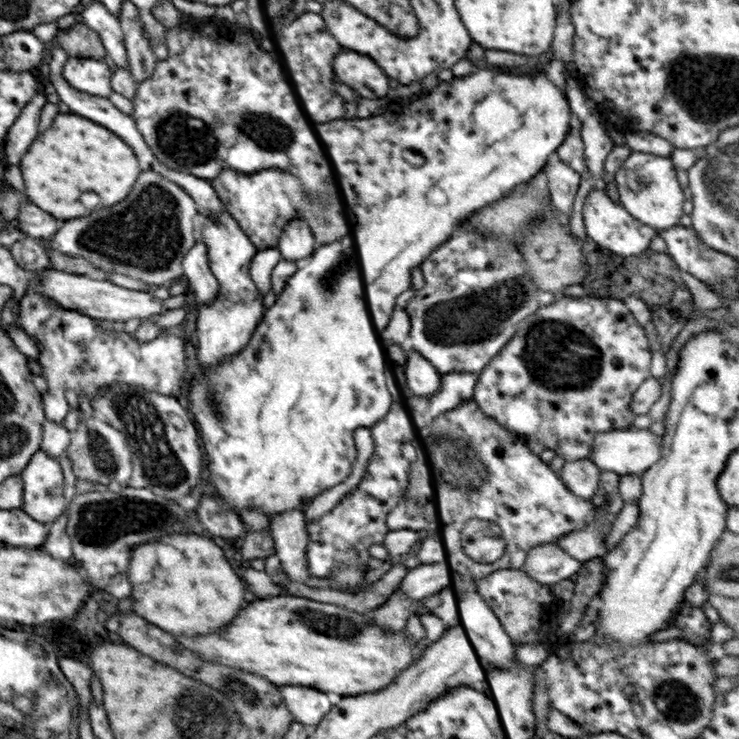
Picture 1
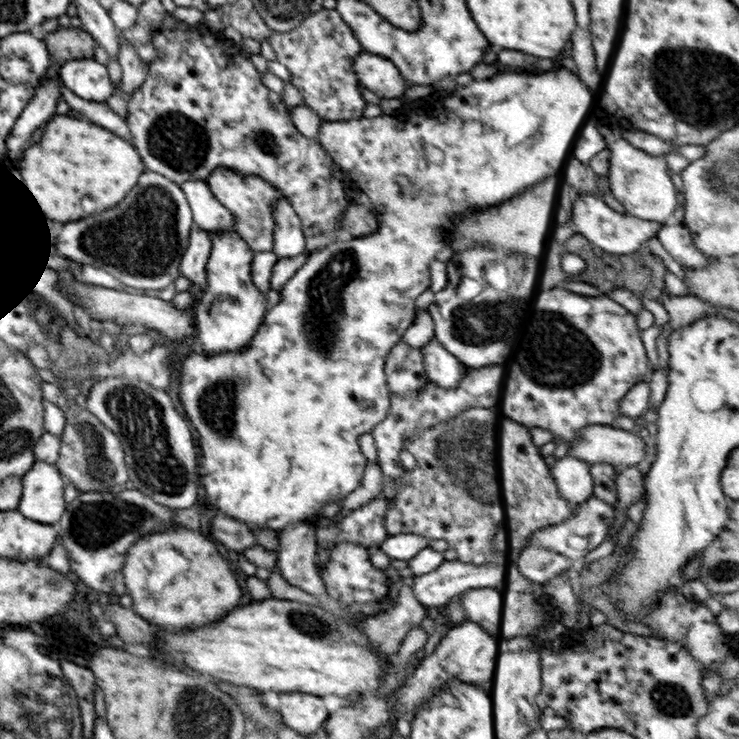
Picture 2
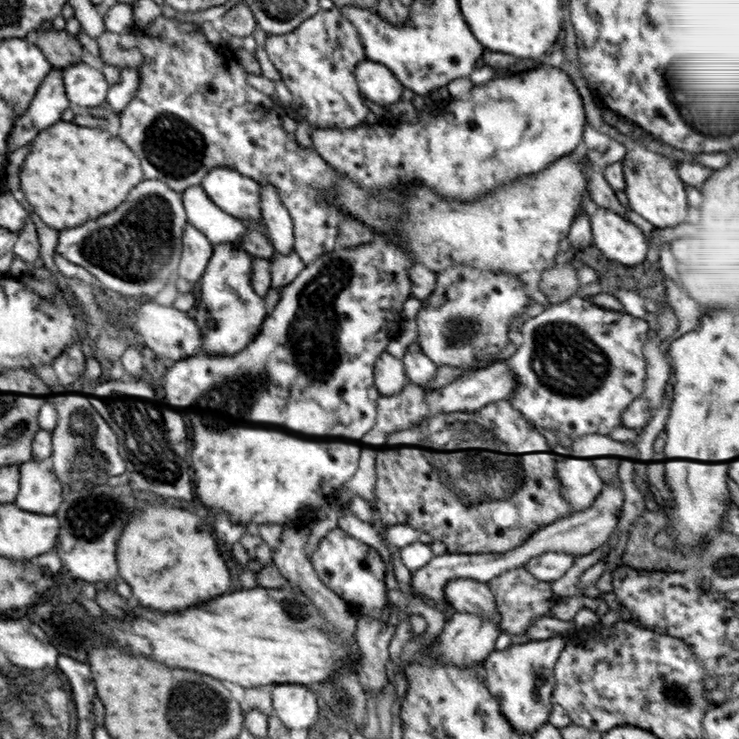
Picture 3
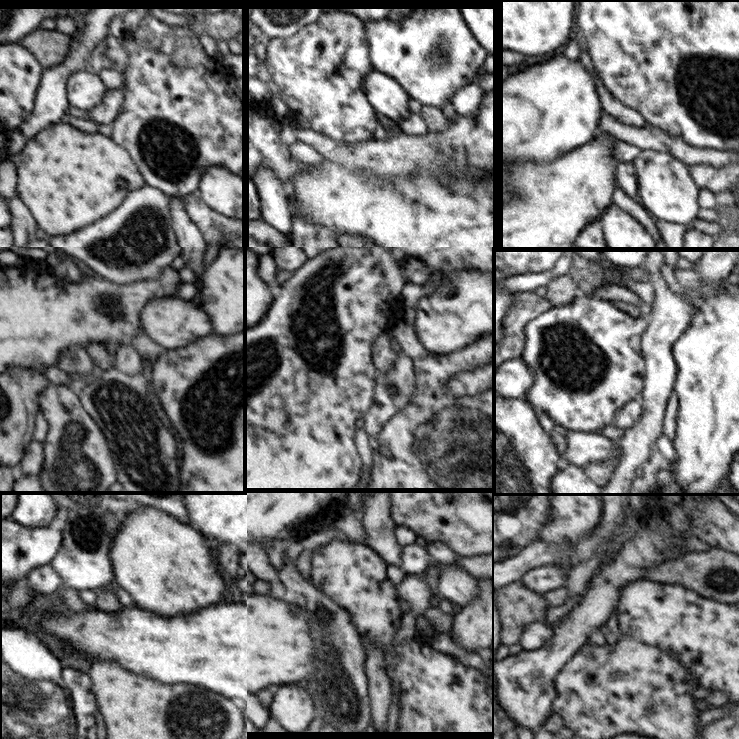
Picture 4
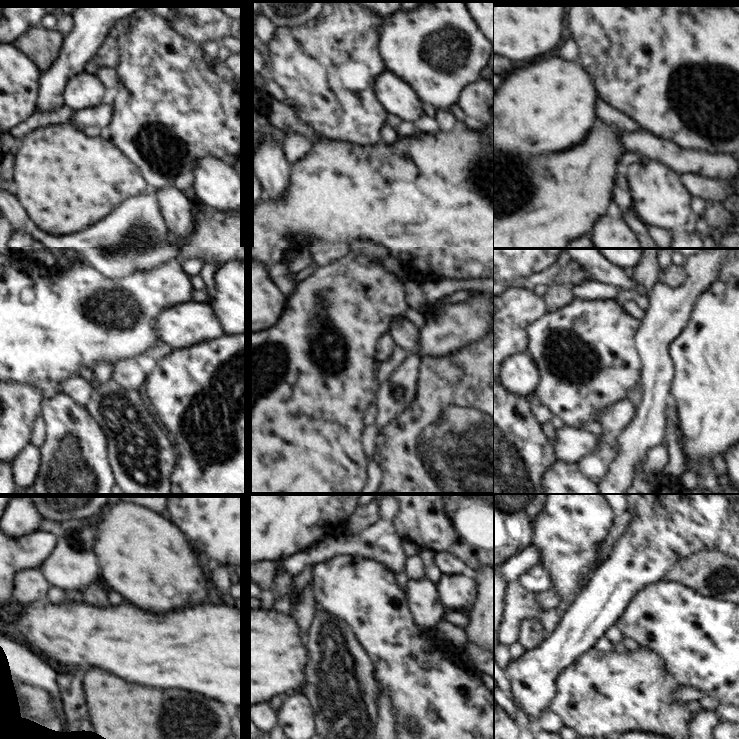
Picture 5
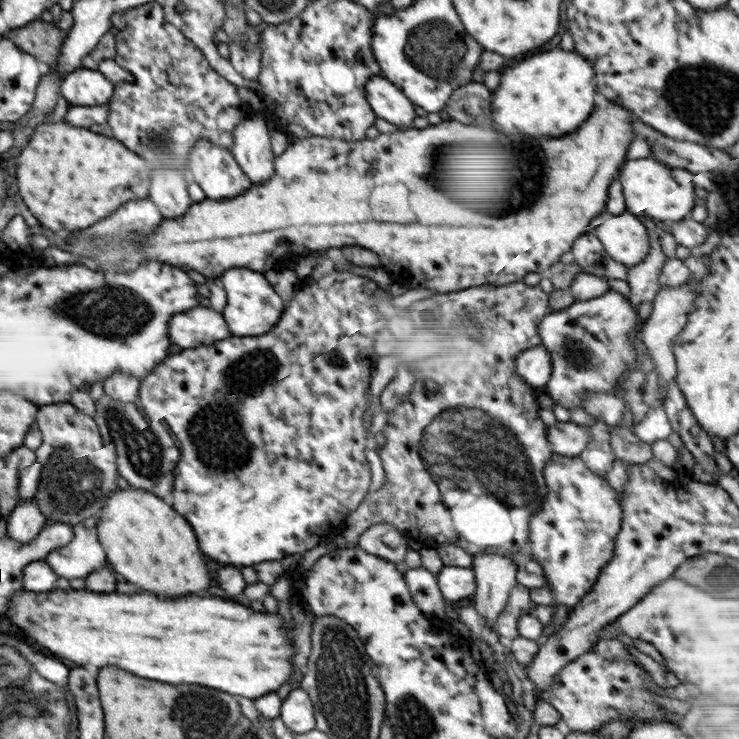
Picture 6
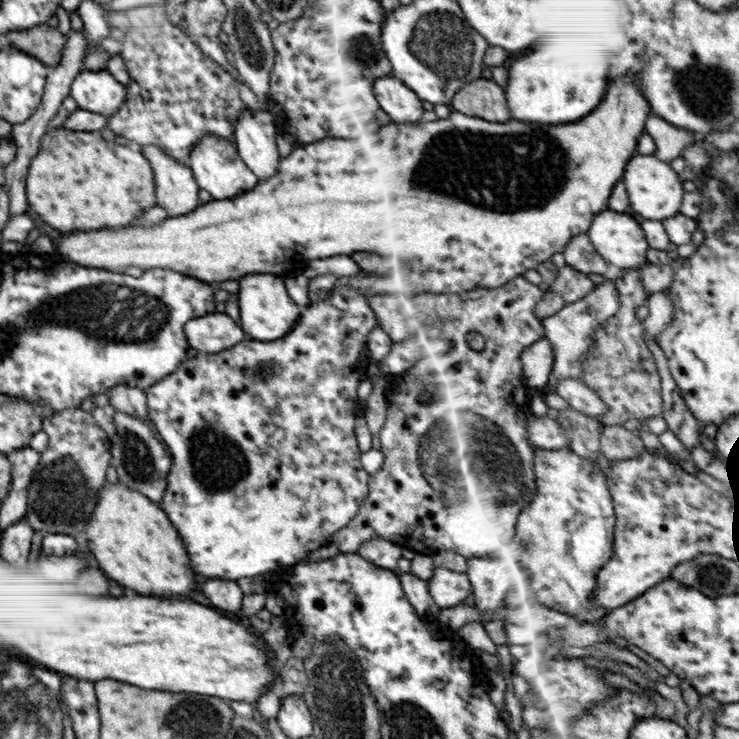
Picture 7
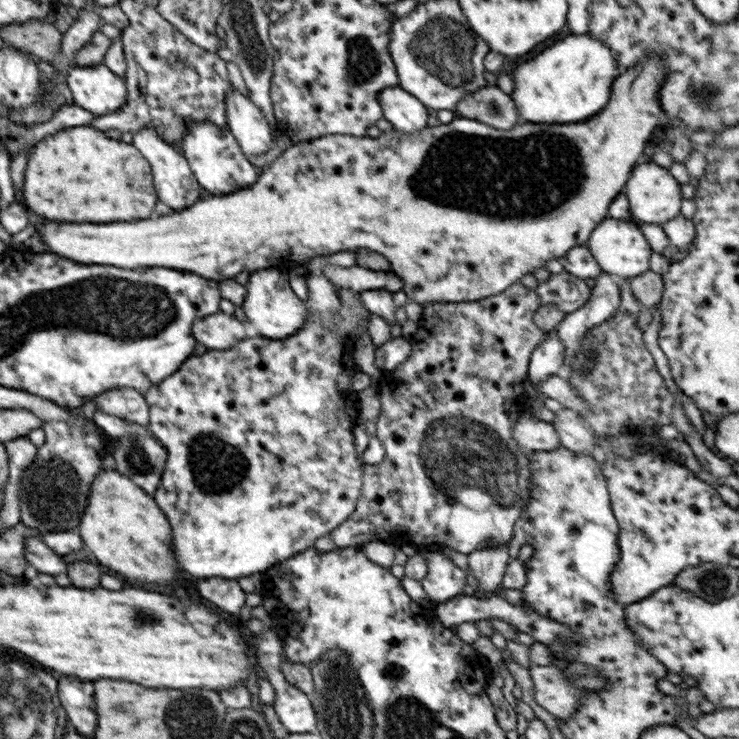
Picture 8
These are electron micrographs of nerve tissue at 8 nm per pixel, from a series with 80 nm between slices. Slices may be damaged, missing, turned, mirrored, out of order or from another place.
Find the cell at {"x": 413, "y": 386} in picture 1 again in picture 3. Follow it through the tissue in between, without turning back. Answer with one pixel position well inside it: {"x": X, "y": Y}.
{"x": 419, "y": 370}

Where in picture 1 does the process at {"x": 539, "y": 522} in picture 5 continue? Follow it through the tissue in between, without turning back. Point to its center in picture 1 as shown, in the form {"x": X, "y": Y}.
{"x": 582, "y": 477}

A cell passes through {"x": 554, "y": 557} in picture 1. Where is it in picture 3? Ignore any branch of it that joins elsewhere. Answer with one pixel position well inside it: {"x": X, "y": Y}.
{"x": 549, "y": 567}

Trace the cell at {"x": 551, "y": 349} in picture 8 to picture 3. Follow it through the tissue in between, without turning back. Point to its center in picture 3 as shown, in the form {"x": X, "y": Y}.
{"x": 473, "y": 390}

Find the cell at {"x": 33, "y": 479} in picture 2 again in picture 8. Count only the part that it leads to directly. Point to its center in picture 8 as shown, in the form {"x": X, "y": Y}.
{"x": 8, "y": 554}

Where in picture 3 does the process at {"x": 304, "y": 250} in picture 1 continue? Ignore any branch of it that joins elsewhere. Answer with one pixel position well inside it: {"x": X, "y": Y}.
{"x": 276, "y": 217}

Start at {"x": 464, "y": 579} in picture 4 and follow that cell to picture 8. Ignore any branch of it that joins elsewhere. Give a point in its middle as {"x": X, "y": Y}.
{"x": 444, "y": 581}

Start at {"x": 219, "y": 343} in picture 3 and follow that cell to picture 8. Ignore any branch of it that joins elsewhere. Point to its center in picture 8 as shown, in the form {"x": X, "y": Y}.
{"x": 271, "y": 305}

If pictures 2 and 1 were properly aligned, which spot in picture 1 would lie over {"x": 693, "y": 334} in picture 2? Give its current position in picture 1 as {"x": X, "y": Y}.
{"x": 696, "y": 337}

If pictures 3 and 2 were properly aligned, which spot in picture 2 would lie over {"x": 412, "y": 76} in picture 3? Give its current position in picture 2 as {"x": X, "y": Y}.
{"x": 417, "y": 73}

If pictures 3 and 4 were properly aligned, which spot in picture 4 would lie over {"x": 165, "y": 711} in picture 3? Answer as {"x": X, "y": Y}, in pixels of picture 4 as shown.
{"x": 166, "y": 719}

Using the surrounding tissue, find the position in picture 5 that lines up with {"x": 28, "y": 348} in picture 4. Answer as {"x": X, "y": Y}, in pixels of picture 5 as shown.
{"x": 29, "y": 351}

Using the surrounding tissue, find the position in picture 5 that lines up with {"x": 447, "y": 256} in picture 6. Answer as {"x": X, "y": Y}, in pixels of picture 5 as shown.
{"x": 458, "y": 252}

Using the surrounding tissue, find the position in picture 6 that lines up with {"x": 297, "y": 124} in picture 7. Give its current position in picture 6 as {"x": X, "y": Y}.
{"x": 289, "y": 121}

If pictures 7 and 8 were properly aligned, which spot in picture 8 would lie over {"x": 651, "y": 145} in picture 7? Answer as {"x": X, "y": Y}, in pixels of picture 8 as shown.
{"x": 653, "y": 150}

